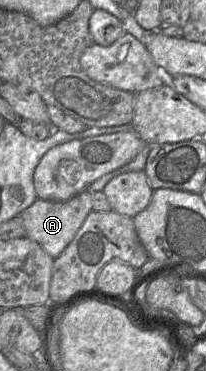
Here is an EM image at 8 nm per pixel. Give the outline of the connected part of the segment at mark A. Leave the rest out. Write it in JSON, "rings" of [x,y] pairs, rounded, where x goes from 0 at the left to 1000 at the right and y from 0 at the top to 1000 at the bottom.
{"rings":[[[427,512],[325,542],[228,542],[180,534],[97,574],[121,615],[121,639],[184,655],[257,698],[277,695],[354,647],[447,561],[447,520]]]}

